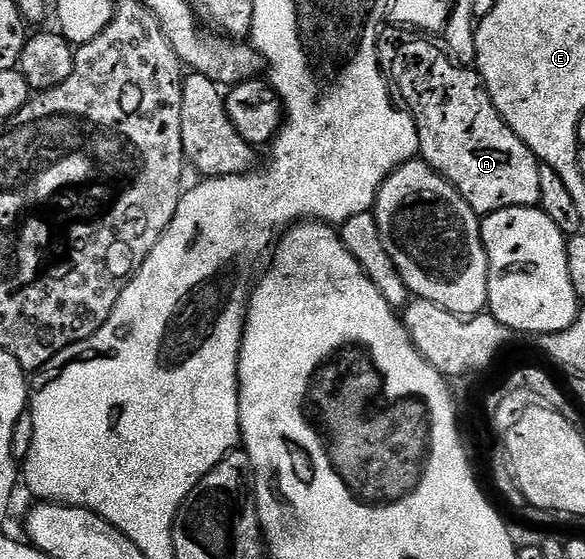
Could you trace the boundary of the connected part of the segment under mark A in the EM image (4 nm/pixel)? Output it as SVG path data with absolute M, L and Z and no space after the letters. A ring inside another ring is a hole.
M431 57L425 59L424 71L420 67L413 71L400 69L395 86L395 90L400 91L404 98L403 106L416 123L423 162L429 163L467 201L470 209L474 209L481 217L500 211L503 207L537 206L540 202L538 173L542 164L533 151L506 125L490 93L484 88L480 72L471 66L459 67L456 63L449 67L440 67L444 65L438 65L437 60Z

